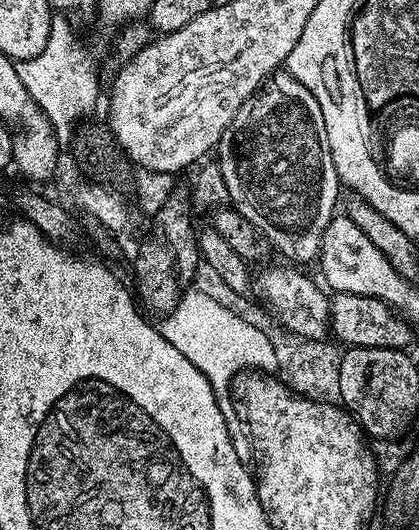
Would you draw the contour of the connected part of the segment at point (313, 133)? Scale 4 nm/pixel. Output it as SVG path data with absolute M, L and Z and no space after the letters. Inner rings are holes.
M287 69L271 75L257 91L234 113L234 121L222 133L218 148L218 162L222 177L226 177L226 189L231 206L235 207L250 225L266 236L269 244L285 255L285 260L296 265L305 265L317 258L322 245L324 230L337 214L336 198L342 192L342 184L332 160L332 150L326 137L326 121L322 121L322 109Z

